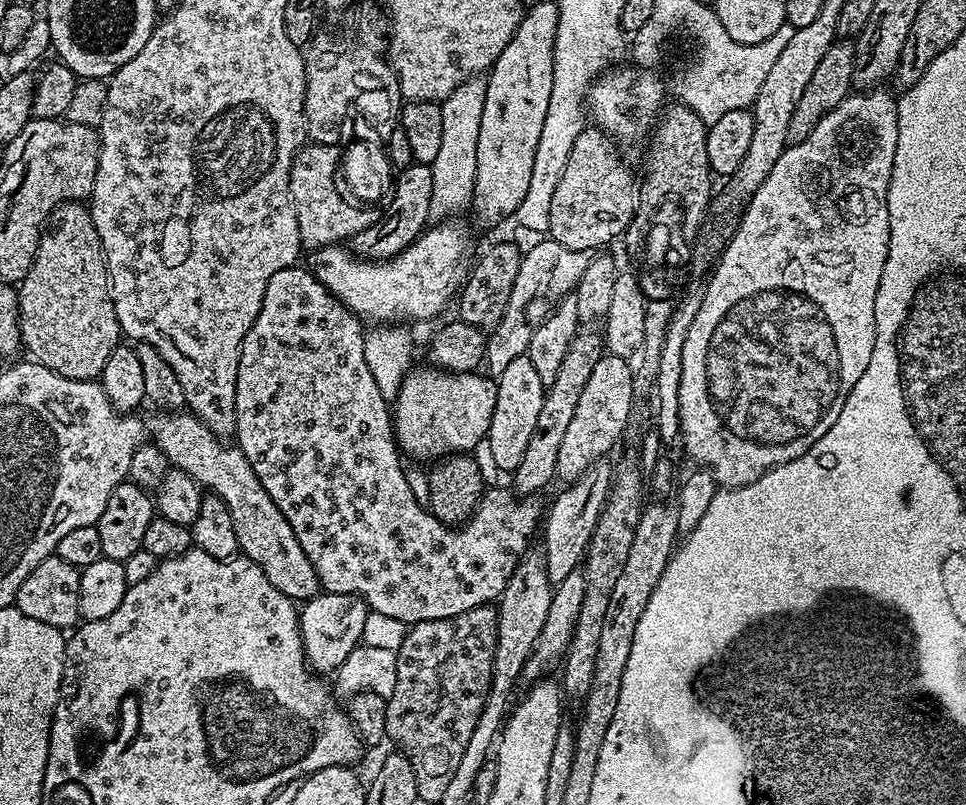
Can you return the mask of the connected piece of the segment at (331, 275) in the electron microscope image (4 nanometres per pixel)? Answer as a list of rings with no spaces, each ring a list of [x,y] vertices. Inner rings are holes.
[[[449,218],[443,222],[437,223],[435,226],[429,227],[417,236],[416,240],[410,245],[410,247],[402,249],[398,255],[392,256],[388,260],[365,260],[357,256],[355,252],[349,250],[347,247],[338,244],[331,244],[325,248],[315,249],[315,251],[309,255],[312,257],[306,261],[306,264],[310,271],[316,275],[318,282],[322,282],[322,284],[329,288],[329,290],[332,291],[332,293],[334,293],[347,308],[349,308],[352,312],[355,312],[357,316],[363,318],[365,321],[376,320],[372,322],[404,322],[404,319],[432,320],[439,314],[440,311],[443,310],[444,307],[447,306],[448,303],[451,302],[451,300],[453,303],[454,297],[457,293],[459,293],[460,289],[463,288],[464,281],[468,279],[470,271],[470,259],[468,260],[468,255],[472,252],[472,232],[466,225],[463,224],[462,221],[456,219],[457,218]]]

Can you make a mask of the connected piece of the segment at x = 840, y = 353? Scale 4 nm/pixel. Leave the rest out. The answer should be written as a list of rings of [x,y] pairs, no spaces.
[[[884,86],[857,91],[834,106],[834,110],[830,110],[830,114],[826,114],[826,118],[814,126],[810,138],[789,144],[782,158],[774,162],[774,170],[770,170],[766,182],[762,182],[762,186],[758,186],[758,190],[748,200],[747,208],[739,217],[736,232],[728,237],[719,253],[720,261],[718,256],[707,277],[708,285],[703,285],[702,306],[698,306],[698,314],[682,346],[682,380],[678,385],[678,440],[684,443],[690,459],[697,460],[695,463],[699,467],[712,471],[721,489],[746,486],[762,478],[769,468],[777,468],[809,452],[814,442],[818,442],[818,438],[822,438],[822,434],[826,434],[826,430],[838,422],[838,414],[842,414],[842,406],[846,406],[846,398],[850,390],[854,390],[854,382],[862,378],[870,362],[870,354],[874,354],[874,298],[878,298],[878,282],[882,282],[882,270],[886,266],[890,242],[888,187],[894,166],[894,150],[898,146],[896,101],[897,97],[891,96]]]

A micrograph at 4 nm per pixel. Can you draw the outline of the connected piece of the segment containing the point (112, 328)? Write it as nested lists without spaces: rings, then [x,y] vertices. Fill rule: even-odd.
[[[69,202],[55,208],[50,224],[51,227],[40,237],[26,278],[18,285],[22,344],[26,352],[28,348],[32,355],[29,357],[35,363],[54,370],[54,374],[62,374],[62,378],[96,380],[106,366],[106,358],[110,358],[112,351],[122,342],[116,304],[108,287],[108,264],[104,260],[102,242],[98,238],[91,211],[83,203]]]

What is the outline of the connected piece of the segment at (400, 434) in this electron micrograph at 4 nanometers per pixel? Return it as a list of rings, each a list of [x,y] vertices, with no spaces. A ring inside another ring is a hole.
[[[413,367],[402,382],[392,408],[392,426],[396,430],[397,445],[405,457],[413,456],[416,462],[436,462],[453,454],[468,454],[476,450],[472,448],[483,445],[494,418],[494,406],[498,402],[495,379],[483,380],[476,372],[449,372],[436,368]]]

